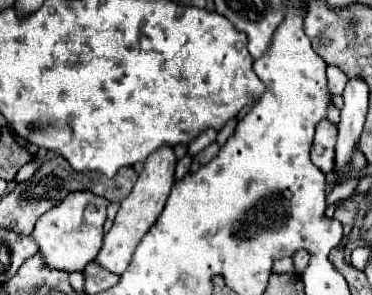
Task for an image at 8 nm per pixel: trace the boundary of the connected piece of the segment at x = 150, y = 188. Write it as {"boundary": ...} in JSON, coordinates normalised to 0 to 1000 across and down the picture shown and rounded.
{"boundary":[[[433,495],[433,508],[411,515],[390,542],[384,583],[374,590],[352,658],[325,685],[325,705],[320,705],[309,746],[304,746],[304,766],[277,807],[277,841],[255,875],[277,908],[298,915],[304,929],[331,929],[341,915],[368,827],[401,786],[406,759],[427,739],[427,725],[438,719],[444,678],[449,678],[460,631],[470,617],[470,556],[476,556],[476,529],[470,529],[465,502],[454,502],[454,495]]]}

